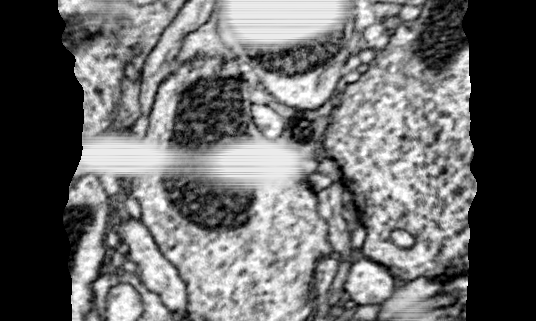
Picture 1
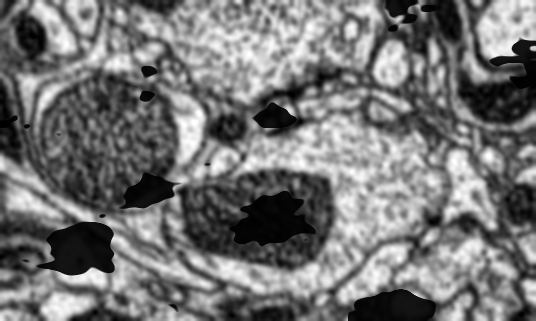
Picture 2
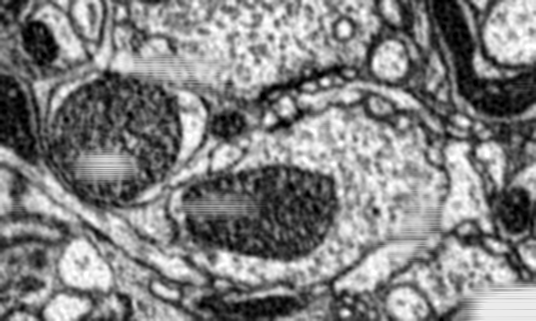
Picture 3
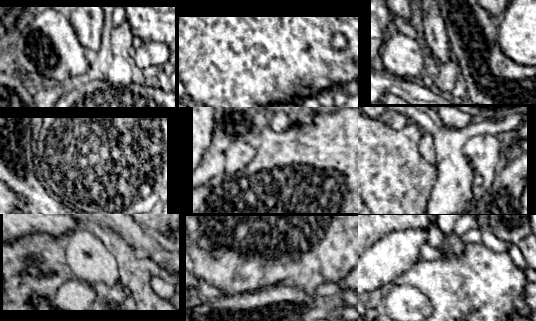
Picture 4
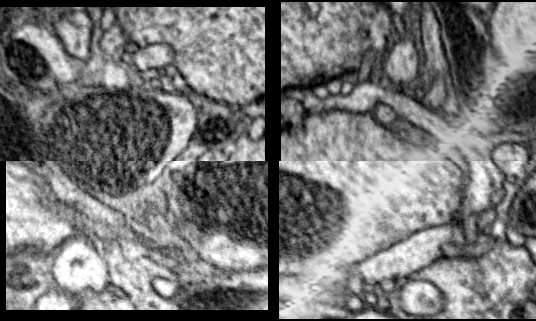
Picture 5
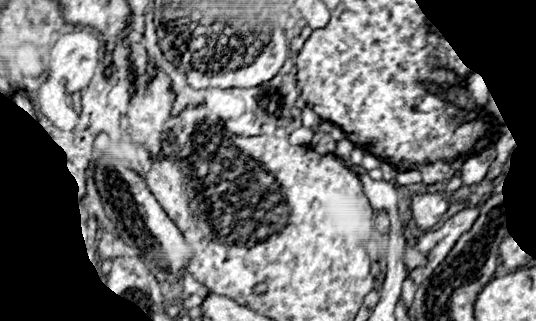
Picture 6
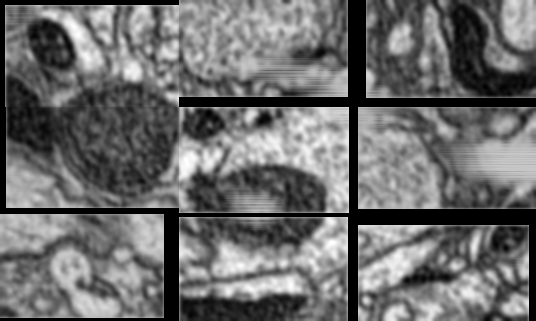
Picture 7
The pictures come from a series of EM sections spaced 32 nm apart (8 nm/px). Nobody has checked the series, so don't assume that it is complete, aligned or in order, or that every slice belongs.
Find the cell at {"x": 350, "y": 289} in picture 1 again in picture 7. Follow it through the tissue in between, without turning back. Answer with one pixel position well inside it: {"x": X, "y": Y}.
{"x": 400, "y": 40}

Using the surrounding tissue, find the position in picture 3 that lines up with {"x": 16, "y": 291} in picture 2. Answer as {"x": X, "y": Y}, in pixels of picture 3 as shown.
{"x": 22, "y": 292}

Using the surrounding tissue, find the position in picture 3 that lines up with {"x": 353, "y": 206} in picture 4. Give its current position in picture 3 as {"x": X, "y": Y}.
{"x": 342, "y": 216}

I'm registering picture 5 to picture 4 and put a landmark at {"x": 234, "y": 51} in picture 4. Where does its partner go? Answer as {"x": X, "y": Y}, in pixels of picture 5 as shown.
{"x": 237, "y": 43}

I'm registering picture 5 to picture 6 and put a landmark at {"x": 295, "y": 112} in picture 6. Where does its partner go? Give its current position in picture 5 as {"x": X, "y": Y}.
{"x": 237, "y": 116}

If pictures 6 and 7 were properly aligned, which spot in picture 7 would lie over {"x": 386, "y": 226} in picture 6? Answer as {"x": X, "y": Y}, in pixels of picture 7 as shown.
{"x": 389, "y": 91}

